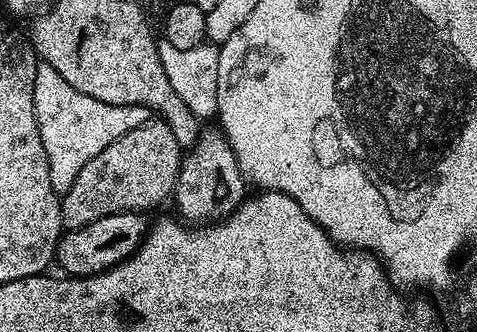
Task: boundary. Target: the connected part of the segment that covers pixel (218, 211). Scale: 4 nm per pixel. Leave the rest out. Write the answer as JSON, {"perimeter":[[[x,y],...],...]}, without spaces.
{"perimeter":[[[203,128],[202,133],[196,139],[196,143],[183,156],[182,166],[178,172],[178,182],[172,194],[172,201],[178,204],[177,216],[183,222],[189,223],[194,227],[213,225],[219,221],[226,220],[230,214],[235,213],[239,205],[248,196],[248,182],[245,175],[240,171],[240,163],[230,146],[230,140],[222,132],[221,128]]]}

